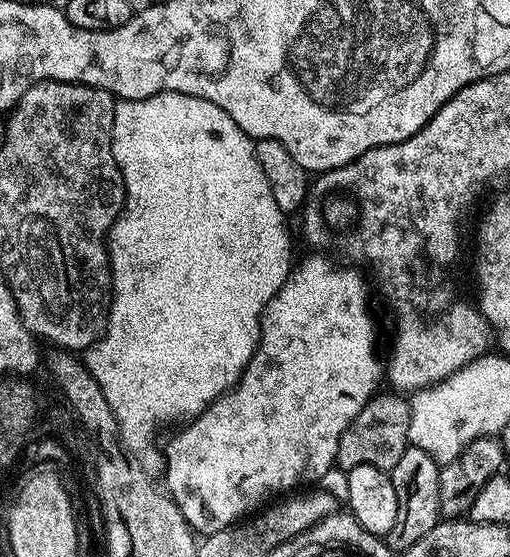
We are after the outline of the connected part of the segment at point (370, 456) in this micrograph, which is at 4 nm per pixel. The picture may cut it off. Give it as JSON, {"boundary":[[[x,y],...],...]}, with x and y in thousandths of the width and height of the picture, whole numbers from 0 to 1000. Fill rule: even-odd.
{"boundary":[[[735,707],[690,750],[690,758],[671,776],[663,795],[661,838],[676,844],[698,837],[737,837],[747,847],[765,847],[784,829],[792,808],[804,797],[800,765],[804,763],[804,720],[788,707],[747,711]]]}

